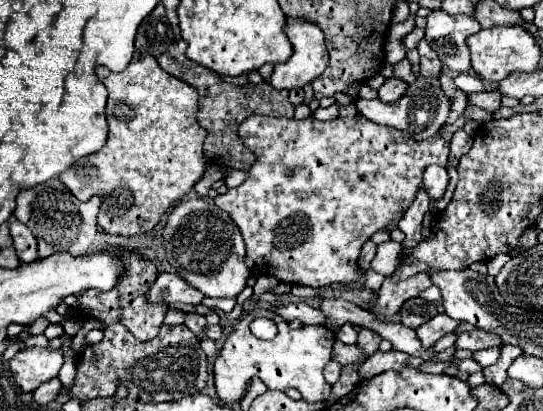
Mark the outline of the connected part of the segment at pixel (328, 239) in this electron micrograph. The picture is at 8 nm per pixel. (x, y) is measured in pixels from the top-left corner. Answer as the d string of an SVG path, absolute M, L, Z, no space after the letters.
M360 114L334 118L330 122L320 122L312 116L306 120L250 116L240 124L238 136L240 142L254 152L256 160L238 188L216 196L214 202L236 222L246 242L246 256L262 268L262 274L270 274L280 282L312 288L342 284L364 290L366 280L360 280L362 272L358 266L364 242L370 240L374 232L388 230L392 222L402 218L422 184L424 168L430 164L446 166L450 152L448 142L440 134L416 142L404 132L374 124Z

